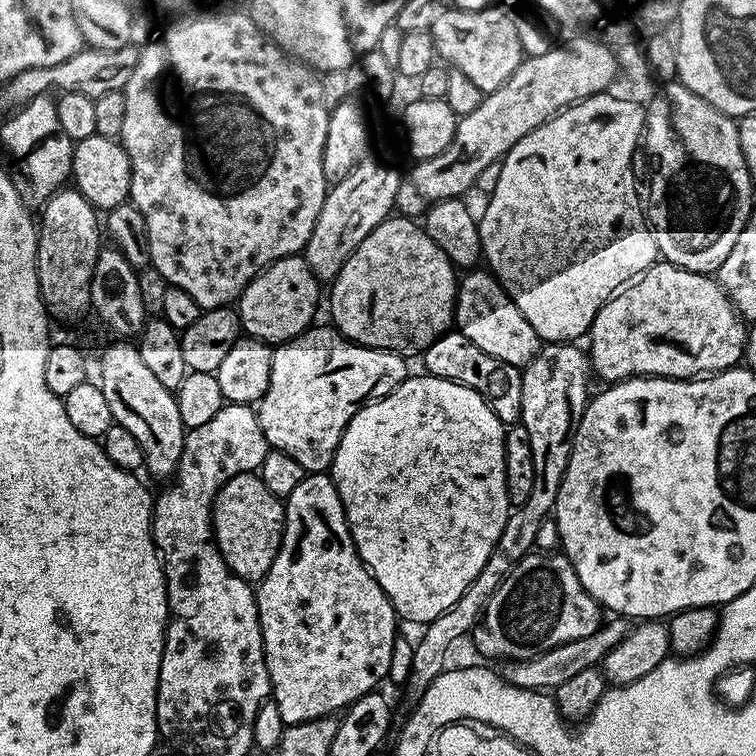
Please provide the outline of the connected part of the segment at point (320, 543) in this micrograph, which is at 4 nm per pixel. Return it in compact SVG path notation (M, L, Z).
M322 472L306 474L300 485L294 490L294 494L287 496L284 506L284 533L280 549L270 570L258 581L254 591L264 643L264 661L272 683L271 699L278 706L278 714L282 714L285 725L301 724L307 720L317 720L323 716L339 713L341 710L347 709L348 705L353 704L358 698L362 698L367 692L373 691L379 685L376 683L387 677L390 670L390 654L394 650L394 642L398 635L398 629L396 629L398 617L390 598L384 593L382 586L378 586L378 582L369 572L368 567L364 565L364 561L360 559L356 544L352 541L352 535L348 529L348 520L344 516L340 495L331 475Z

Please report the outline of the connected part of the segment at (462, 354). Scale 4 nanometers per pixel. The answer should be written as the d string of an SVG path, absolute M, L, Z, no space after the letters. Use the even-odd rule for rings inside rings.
M455 330L445 332L443 336L425 348L422 359L424 359L423 371L427 375L458 382L462 386L474 389L492 407L501 424L511 426L520 423L521 369L494 358L494 354L486 354L486 350L474 346L474 342L470 342L470 338L466 338Z

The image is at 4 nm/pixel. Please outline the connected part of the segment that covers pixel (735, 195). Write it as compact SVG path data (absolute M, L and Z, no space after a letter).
M668 82L657 91L653 100L647 104L642 148L643 151L644 148L648 151L648 164L652 167L652 177L648 180L648 196L646 192L646 219L651 227L652 236L656 240L657 253L663 259L669 260L674 266L682 266L691 272L714 274L718 270L718 266L722 266L722 262L726 262L730 249L734 246L734 241L738 239L742 226L746 226L748 215L754 206L754 200L752 200L754 181L746 170L746 162L742 158L742 146L738 146L736 120L725 112L718 111L714 106L710 106L702 98L698 98L698 94L694 94L685 84Z

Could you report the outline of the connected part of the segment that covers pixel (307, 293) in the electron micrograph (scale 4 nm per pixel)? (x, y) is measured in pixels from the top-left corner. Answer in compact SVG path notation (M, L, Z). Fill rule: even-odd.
M303 255L283 256L258 272L244 288L238 301L241 329L249 337L265 342L293 340L307 330L320 304L321 281L310 270Z

